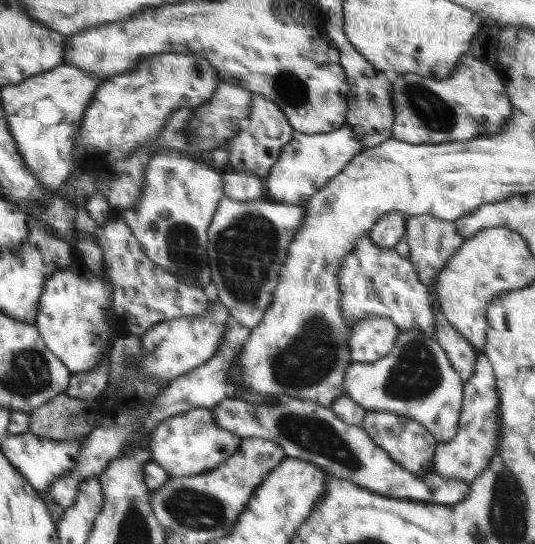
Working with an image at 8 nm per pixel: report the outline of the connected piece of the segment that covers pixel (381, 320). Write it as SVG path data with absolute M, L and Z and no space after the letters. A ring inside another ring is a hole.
M373 315L350 328L349 349L352 362L373 363L391 352L401 330L386 317Z

